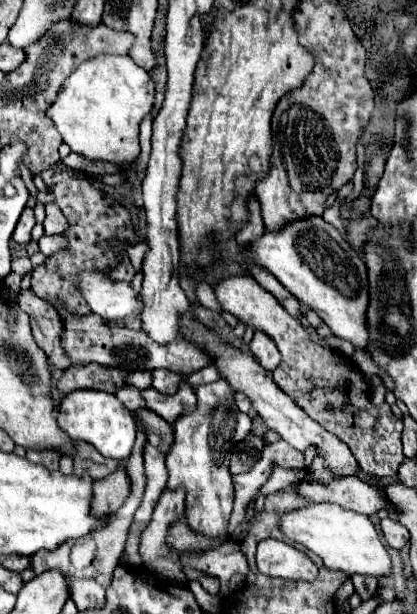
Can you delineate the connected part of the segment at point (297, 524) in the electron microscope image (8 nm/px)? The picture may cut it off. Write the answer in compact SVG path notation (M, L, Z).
M317 502L313 506L305 506L301 510L287 512L281 518L281 530L287 534L289 540L303 544L305 548L313 550L325 564L327 570L341 570L347 576L365 574L375 578L391 576L391 556L389 548L383 544L381 536L377 534L369 516L343 510L331 502Z

